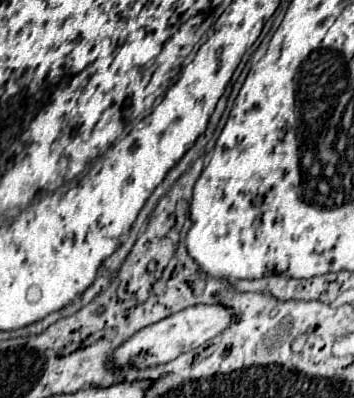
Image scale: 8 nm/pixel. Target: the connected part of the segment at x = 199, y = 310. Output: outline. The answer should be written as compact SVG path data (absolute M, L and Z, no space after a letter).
M223 304L189 306L157 324L151 324L151 326L139 330L125 344L121 344L113 354L115 366L131 366L133 364L137 368L147 368L147 366L171 362L179 354L199 348L213 336L219 336L231 322L233 322L233 308L229 308L229 306L223 306Z

